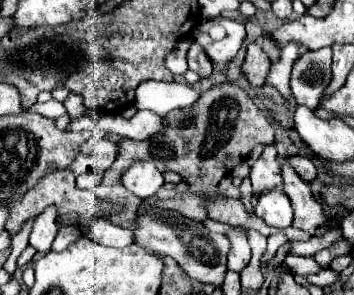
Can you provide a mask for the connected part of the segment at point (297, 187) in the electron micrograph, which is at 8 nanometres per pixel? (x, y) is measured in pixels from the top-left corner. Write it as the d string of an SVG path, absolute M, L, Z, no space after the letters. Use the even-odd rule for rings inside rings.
M288 159L282 161L282 177L284 177L284 193L288 195L292 207L294 207L294 227L300 227L314 235L314 231L328 223L328 217L324 215L324 209L320 207L320 201L316 201L310 183L306 183L290 165Z

